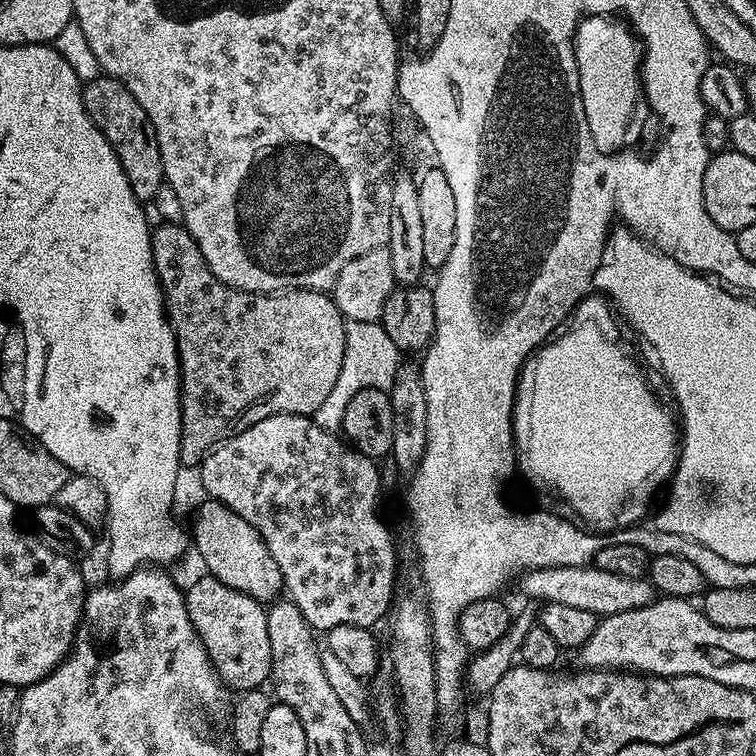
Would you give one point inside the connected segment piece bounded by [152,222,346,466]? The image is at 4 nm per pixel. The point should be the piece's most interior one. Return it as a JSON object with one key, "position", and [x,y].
{"position":[244,356]}

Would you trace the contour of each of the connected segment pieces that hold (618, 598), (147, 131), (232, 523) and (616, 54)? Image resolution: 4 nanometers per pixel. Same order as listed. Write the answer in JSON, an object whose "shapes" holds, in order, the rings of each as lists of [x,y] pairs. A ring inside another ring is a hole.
{"shapes":[[[[595,566],[539,568],[527,573],[519,581],[518,588],[528,596],[529,601],[575,606],[578,610],[590,610],[590,614],[598,618],[622,614],[622,610],[638,610],[658,598],[656,587],[648,578],[626,578],[622,574],[610,574],[610,570]]],[[[100,74],[95,80],[85,83],[82,88],[84,105],[98,130],[110,142],[122,170],[126,174],[126,182],[130,182],[130,190],[142,202],[152,202],[158,190],[165,187],[162,154],[158,150],[158,138],[150,118],[146,118],[146,110],[138,106],[138,98],[107,74]]],[[[211,498],[196,512],[196,536],[194,532],[194,552],[200,555],[205,564],[207,575],[238,590],[242,594],[250,594],[250,598],[261,602],[275,602],[281,599],[284,592],[284,575],[278,570],[278,562],[266,550],[266,542],[234,510],[230,510],[222,502]]],[[[605,14],[602,16],[589,16],[585,15],[581,19],[580,25],[576,28],[576,69],[578,70],[578,86],[580,87],[580,97],[582,98],[582,106],[584,107],[584,123],[583,127],[588,128],[588,132],[592,135],[592,140],[597,149],[604,154],[616,154],[624,148],[627,144],[632,144],[640,136],[640,131],[644,128],[644,123],[647,122],[648,116],[650,120],[650,109],[648,106],[648,101],[644,94],[644,89],[642,87],[642,45],[640,43],[640,37],[636,35],[635,31],[623,19],[611,20],[613,17],[611,15]]]]}

